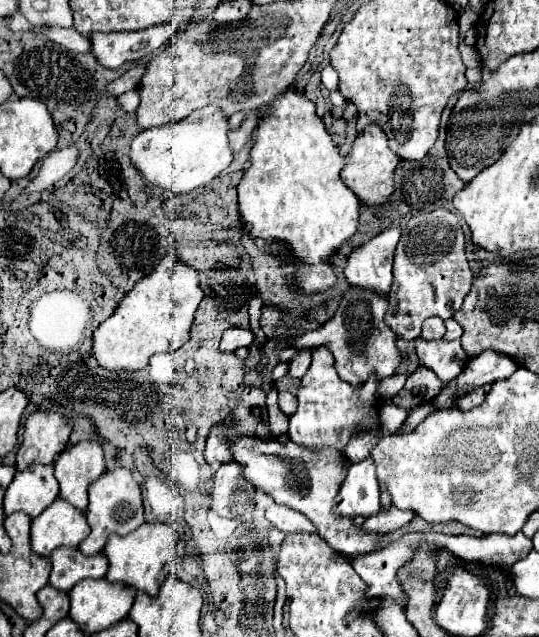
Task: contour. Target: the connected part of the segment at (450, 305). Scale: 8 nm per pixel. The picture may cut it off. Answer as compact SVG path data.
M447 210L413 216L403 228L401 240L393 260L393 284L389 290L389 310L385 314L387 326L405 340L413 340L421 332L425 318L437 316L441 320L453 318L461 308L463 298L471 288L473 272L465 252L465 236L459 218Z

